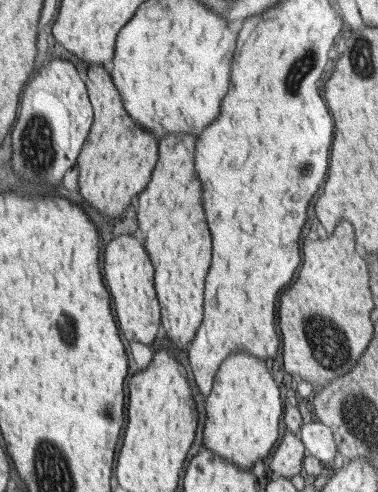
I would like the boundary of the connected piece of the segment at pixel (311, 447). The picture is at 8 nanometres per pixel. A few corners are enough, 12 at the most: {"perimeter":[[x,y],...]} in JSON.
{"perimeter":[[316,420],[302,424],[298,438],[307,453],[328,464],[335,438]]}

